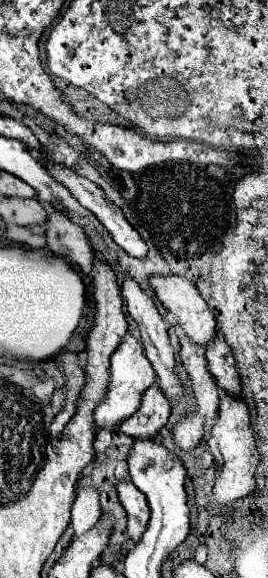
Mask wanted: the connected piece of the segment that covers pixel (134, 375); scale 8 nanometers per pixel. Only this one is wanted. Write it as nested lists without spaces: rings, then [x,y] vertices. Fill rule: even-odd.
[[[127,335],[125,341],[115,349],[115,353],[111,355],[111,367],[109,367],[109,385],[107,385],[107,393],[105,399],[95,407],[95,427],[103,429],[109,423],[121,423],[125,419],[129,419],[141,403],[141,395],[147,387],[153,385],[155,381],[155,371],[151,367],[151,363],[145,359],[143,355],[143,345],[137,337]]]

